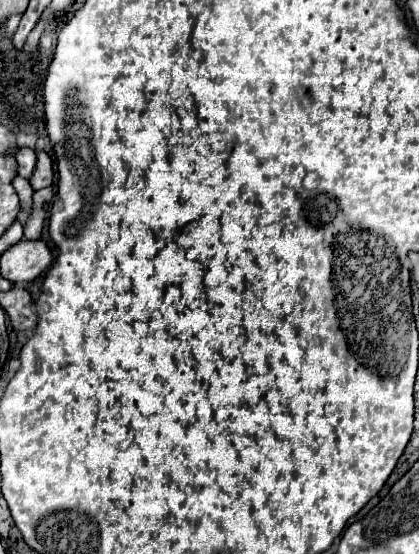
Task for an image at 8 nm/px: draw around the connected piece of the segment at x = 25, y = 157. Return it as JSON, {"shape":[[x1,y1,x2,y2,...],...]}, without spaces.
{"shape":[[23,148,23,150,17,150,17,162,19,162,19,176,23,178,31,178,33,170,35,170,35,164,37,164,37,154,33,148]]}

